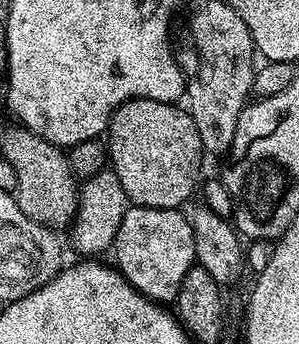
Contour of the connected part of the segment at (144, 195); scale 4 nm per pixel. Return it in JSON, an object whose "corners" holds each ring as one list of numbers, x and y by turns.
{"corners":[[128,99,113,111,107,128,107,159,123,185,130,204,151,209,181,209,194,198,193,186,201,175,203,157,199,130,184,106,154,99]]}

